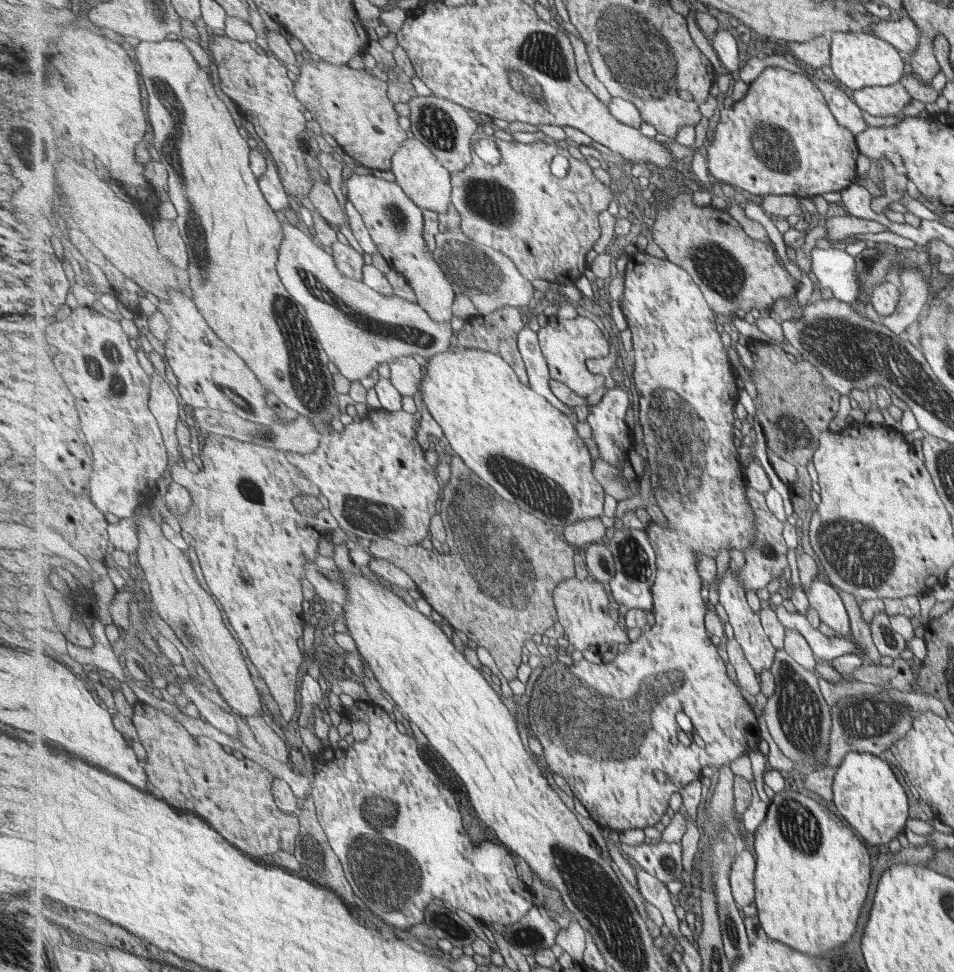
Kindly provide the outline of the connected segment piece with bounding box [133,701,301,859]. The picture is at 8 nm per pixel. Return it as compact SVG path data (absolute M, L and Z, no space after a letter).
M138 701L135 705L133 722L139 733L139 740L148 748L148 760L142 761L149 773L150 782L156 787L156 793L176 809L185 813L194 813L204 818L226 837L231 844L237 846L252 858L266 858L267 855L286 851L295 853L295 840L301 836L300 815L289 815L278 804L274 794L274 774L261 766L258 760L242 759L234 756L226 744L214 740L214 736L192 736L188 728L174 716L170 716L146 702Z

